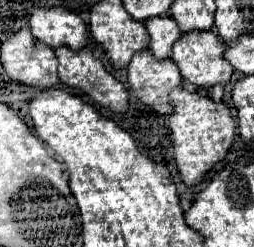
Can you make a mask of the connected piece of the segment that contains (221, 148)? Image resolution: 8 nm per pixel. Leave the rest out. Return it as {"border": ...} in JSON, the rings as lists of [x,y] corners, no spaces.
{"border":[[[177,87],[171,89],[169,99],[173,105],[173,113],[169,113],[169,129],[173,139],[175,163],[183,183],[197,185],[205,177],[205,173],[227,155],[235,137],[235,119],[225,103],[217,103],[209,95],[203,95],[199,91]]]}

